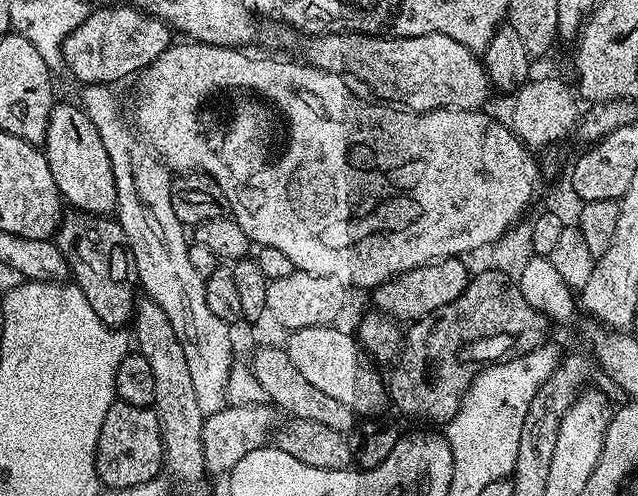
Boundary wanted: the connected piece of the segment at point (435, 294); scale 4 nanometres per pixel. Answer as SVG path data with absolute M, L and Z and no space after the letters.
M450 258L448 260L435 260L431 264L424 264L415 270L407 270L402 276L392 276L387 282L372 289L372 306L378 313L384 313L394 321L412 322L422 320L435 310L443 306L453 304L459 294L470 282L471 271L465 265L466 261L461 258Z

